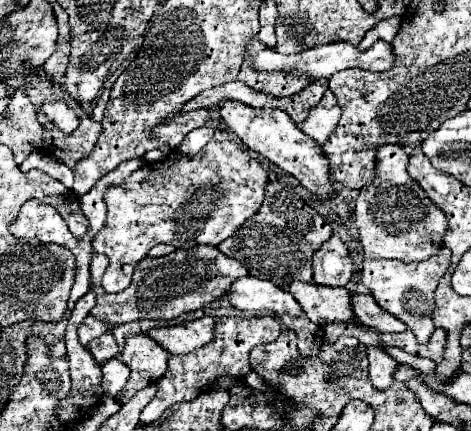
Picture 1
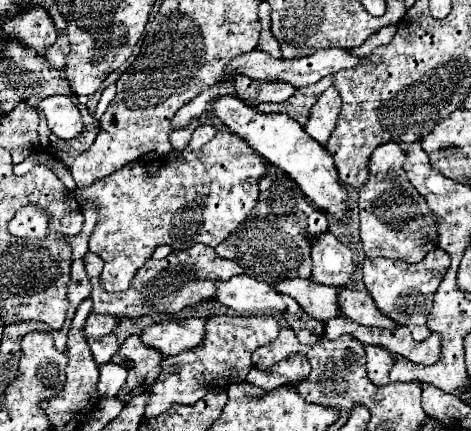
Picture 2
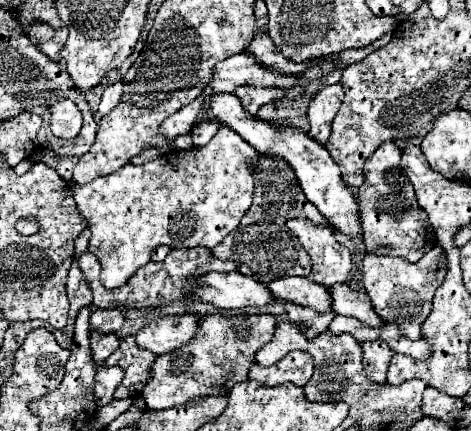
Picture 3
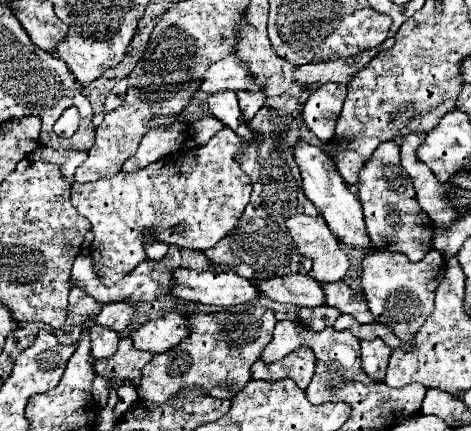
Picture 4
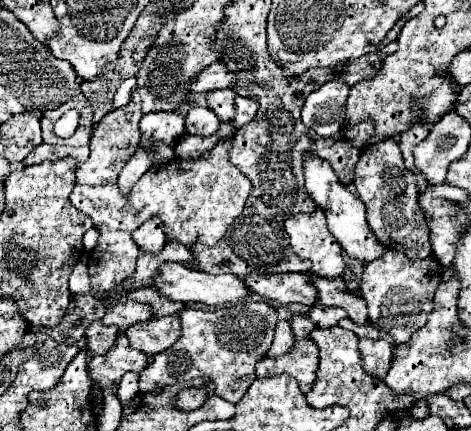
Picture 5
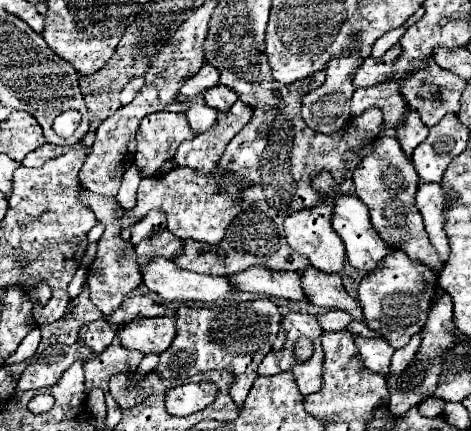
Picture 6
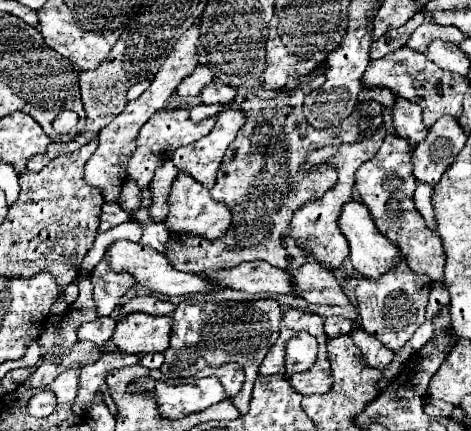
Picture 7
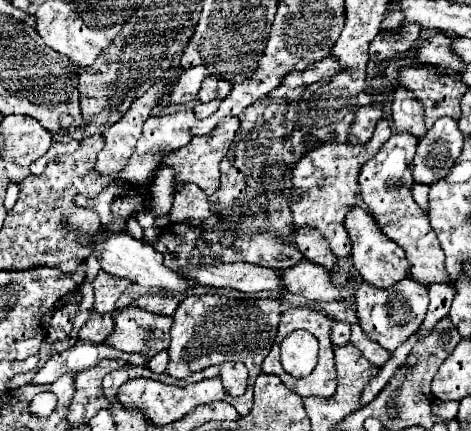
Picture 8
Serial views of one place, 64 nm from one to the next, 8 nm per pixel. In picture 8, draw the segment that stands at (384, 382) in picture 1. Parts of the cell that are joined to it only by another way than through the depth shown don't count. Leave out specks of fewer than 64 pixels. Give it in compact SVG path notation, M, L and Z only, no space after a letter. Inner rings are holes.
M358 324L352 326L352 336L350 336L350 340L352 340L352 344L364 354L364 358L366 358L368 362L376 364L378 368L384 366L384 364L390 360L390 352L384 350L384 348L380 348L380 344L374 344L374 342L362 332L362 328L360 328Z

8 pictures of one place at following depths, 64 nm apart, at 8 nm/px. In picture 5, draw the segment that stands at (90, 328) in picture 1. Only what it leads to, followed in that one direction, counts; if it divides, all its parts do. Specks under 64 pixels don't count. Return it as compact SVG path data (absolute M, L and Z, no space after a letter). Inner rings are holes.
M118 302L118 304L110 304L106 308L106 314L102 318L104 326L118 326L120 330L130 328L132 324L140 322L140 320L150 320L152 318L152 310L146 304L138 304L138 302Z

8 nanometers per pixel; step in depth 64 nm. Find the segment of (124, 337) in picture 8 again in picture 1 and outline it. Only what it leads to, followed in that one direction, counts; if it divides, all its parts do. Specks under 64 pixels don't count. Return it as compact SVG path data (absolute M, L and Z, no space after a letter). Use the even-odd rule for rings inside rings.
M204 316L200 320L192 320L178 326L152 328L148 330L148 334L158 344L168 348L170 354L186 354L214 340L214 324L216 324L216 318Z

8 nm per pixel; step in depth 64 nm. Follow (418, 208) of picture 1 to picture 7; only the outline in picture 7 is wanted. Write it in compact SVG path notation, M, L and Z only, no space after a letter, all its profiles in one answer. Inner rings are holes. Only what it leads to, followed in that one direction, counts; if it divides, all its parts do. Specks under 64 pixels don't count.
M386 136L380 150L376 152L374 158L366 160L358 172L356 172L356 192L360 200L368 206L372 220L376 228L400 248L400 252L406 256L408 266L414 272L424 272L432 280L442 280L444 278L444 250L434 232L428 232L428 226L424 224L424 218L420 212L416 212L414 206L414 188L416 188L416 178L412 172L412 162L410 162L410 148L408 142L400 136Z

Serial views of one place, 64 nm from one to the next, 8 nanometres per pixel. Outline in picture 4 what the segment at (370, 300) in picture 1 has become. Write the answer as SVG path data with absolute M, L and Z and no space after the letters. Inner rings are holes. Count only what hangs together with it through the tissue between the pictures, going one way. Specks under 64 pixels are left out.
M332 282L332 284L324 284L322 288L324 288L324 296L326 296L328 306L338 308L342 314L354 316L360 324L376 322L372 312L368 310L364 294L348 288L346 282Z

